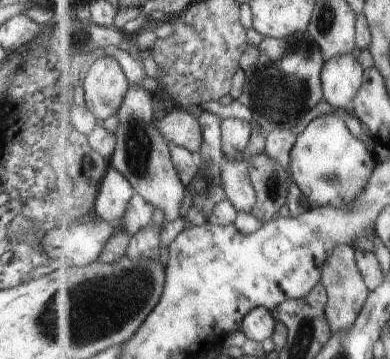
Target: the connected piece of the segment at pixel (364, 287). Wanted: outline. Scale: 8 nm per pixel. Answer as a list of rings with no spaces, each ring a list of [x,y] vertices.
[[[340,245],[340,247],[336,247],[336,251],[328,257],[328,261],[324,265],[323,282],[327,285],[329,293],[327,311],[335,333],[352,327],[358,321],[360,313],[364,311],[370,294],[373,292],[368,287],[365,275],[362,275],[362,268],[358,265],[356,248],[352,245]]]

